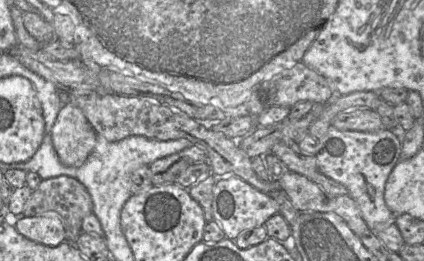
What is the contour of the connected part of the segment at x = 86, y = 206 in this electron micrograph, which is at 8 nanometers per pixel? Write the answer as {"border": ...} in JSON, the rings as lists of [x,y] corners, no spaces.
{"border":[[[58,176],[40,182],[25,203],[21,216],[33,217],[44,214],[58,216],[65,228],[65,242],[73,245],[83,232],[81,229],[83,219],[91,213],[93,213],[93,202],[85,186],[75,178]]]}

